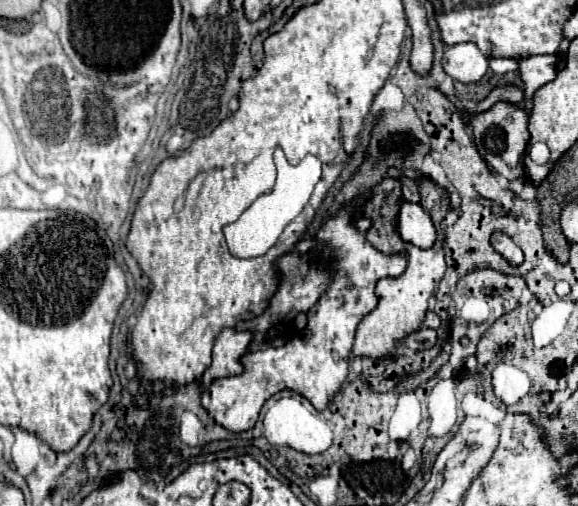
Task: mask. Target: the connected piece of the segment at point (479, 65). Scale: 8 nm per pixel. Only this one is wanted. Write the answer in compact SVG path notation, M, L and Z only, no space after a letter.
M462 42L446 48L442 58L444 72L452 78L470 84L478 82L488 70L488 58L472 42Z

